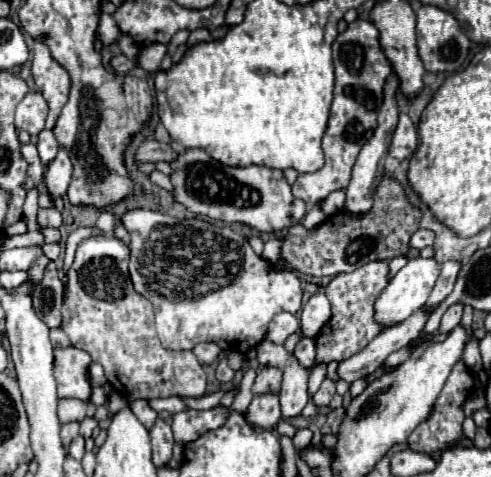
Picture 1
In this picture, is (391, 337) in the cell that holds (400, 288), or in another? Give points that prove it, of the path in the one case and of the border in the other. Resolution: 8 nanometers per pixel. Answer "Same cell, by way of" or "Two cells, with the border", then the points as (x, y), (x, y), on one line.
Two cells, with the border (383, 329), (401, 324), (404, 320), (410, 318), (412, 314), (420, 310), (420, 308), (424, 307)

